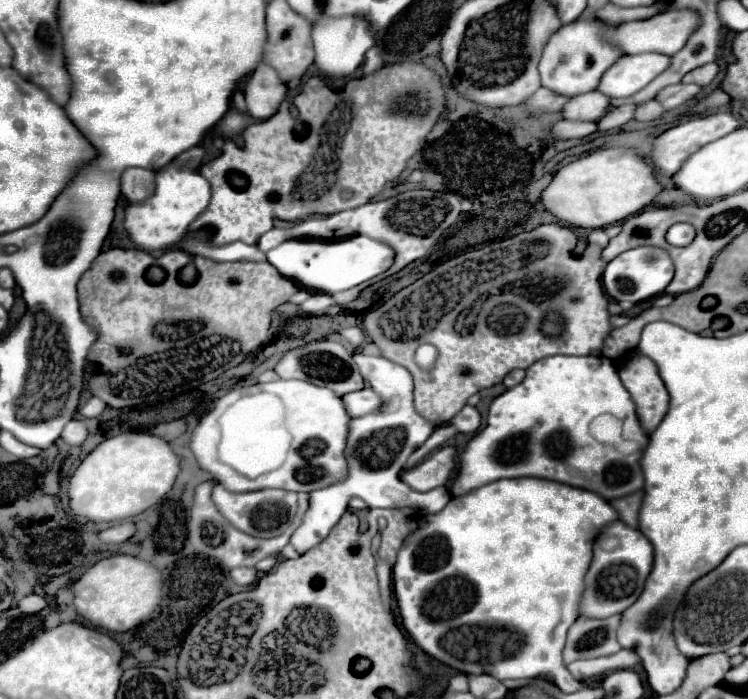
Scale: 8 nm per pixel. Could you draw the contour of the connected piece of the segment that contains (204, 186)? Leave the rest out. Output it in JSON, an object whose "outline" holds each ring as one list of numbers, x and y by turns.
{"outline":[[168,164,156,174,156,192,146,204,130,204,126,208,124,228,130,234,132,242,142,250,160,250,170,244,176,244,186,232,188,224,208,206,210,184,196,170,176,168]]}

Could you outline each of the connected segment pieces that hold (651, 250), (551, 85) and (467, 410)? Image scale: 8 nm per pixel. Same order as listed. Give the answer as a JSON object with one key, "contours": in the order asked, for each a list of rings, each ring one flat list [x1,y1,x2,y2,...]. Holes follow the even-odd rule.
{"contours":[[[640,246,634,250,626,250,624,254,616,256,604,270,604,288,610,298,614,298,622,307,623,311,630,310,638,302,662,294,666,286,670,284,674,276,674,266,670,262,670,256,662,248,654,246]],[[576,20,572,24,562,26,548,40,542,60,540,60,540,78,542,86,560,94,560,96,578,96,584,92,592,92,598,86,600,76,618,60,620,52,600,38,598,20],[580,88,580,90,566,90]],[[464,406,462,412,450,420,450,424,462,434,474,434,480,426,480,412,474,406]]]}

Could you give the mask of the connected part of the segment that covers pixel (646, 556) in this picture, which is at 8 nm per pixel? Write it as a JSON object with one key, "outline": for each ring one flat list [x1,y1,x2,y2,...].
{"outline":[[620,520,604,526,604,530,600,530,600,534,594,540,592,562,584,576,584,592,578,604,578,616,608,618,612,614,624,612,640,596,650,568,652,544,640,530,630,528]]}

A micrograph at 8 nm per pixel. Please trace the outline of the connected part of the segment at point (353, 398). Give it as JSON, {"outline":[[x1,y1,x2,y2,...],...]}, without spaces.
{"outline":[[368,386,362,388,360,392,348,392,348,396,342,396,342,400,352,418,370,414,380,406,380,398]]}

